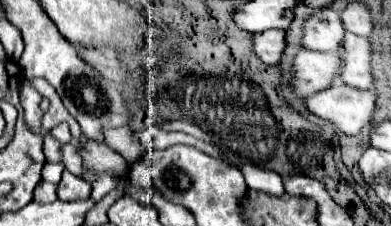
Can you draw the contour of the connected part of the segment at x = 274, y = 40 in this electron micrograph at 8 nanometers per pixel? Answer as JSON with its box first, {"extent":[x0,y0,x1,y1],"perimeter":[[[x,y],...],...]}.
{"extent":[254,30,286,64],"perimeter":[[[268,30],[254,34],[254,52],[266,64],[280,64],[286,48],[286,30]]]}

